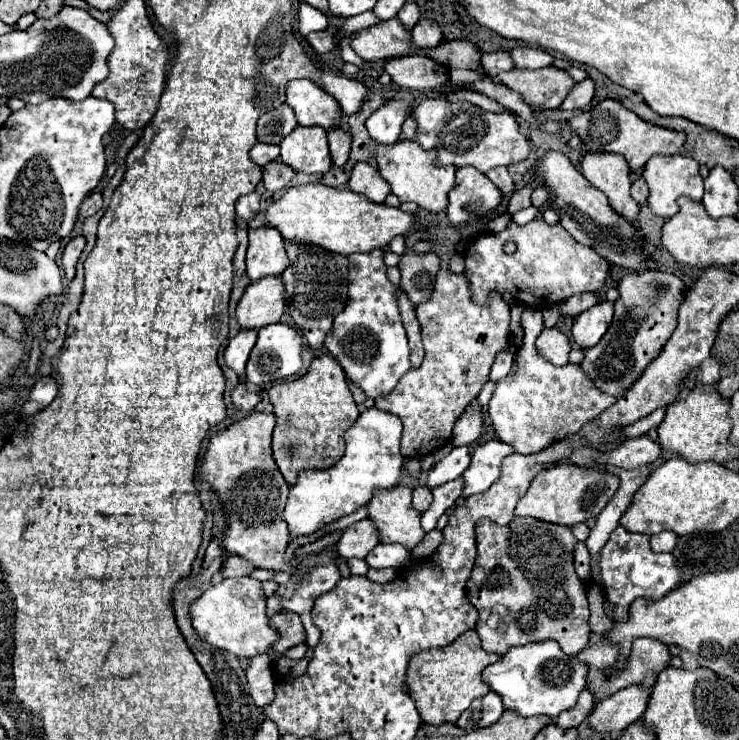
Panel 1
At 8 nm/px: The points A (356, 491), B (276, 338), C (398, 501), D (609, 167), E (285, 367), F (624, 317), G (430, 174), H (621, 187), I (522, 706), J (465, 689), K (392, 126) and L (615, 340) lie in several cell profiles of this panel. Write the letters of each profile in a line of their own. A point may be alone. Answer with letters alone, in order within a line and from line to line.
A
B E
C
D H
F L
G
I
J
K

